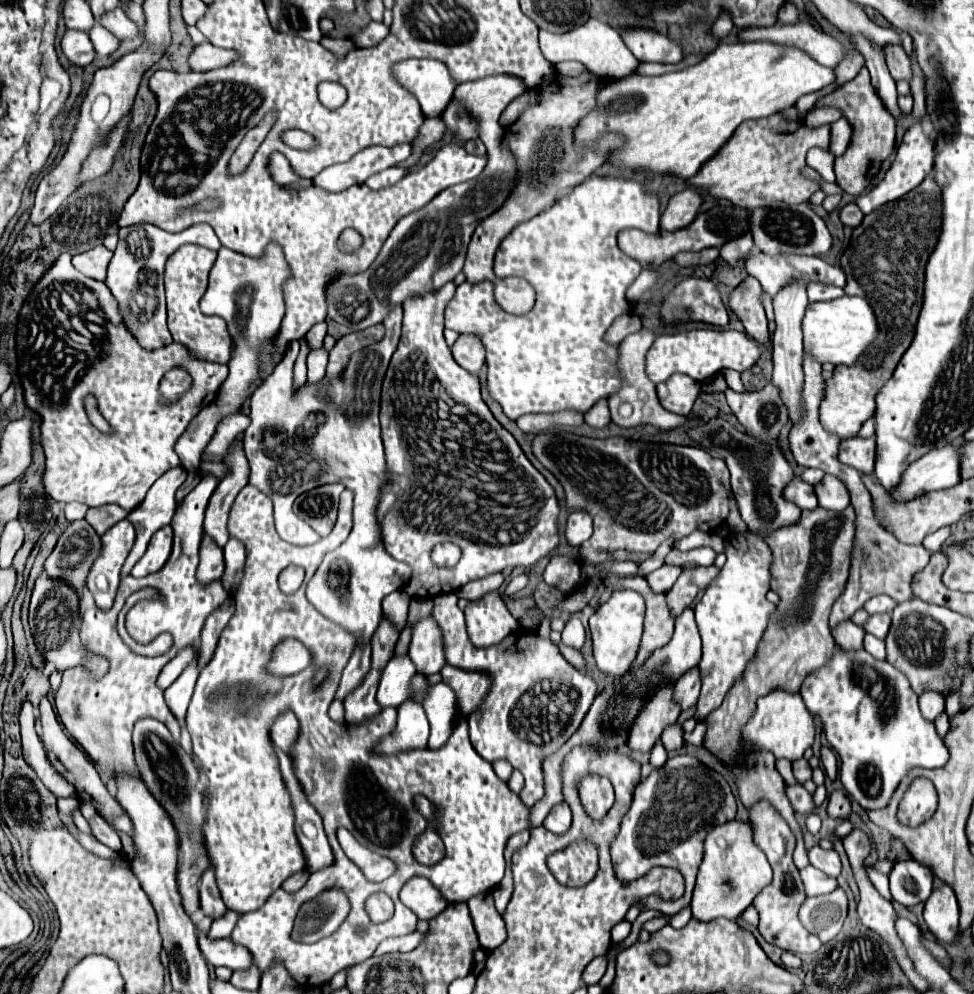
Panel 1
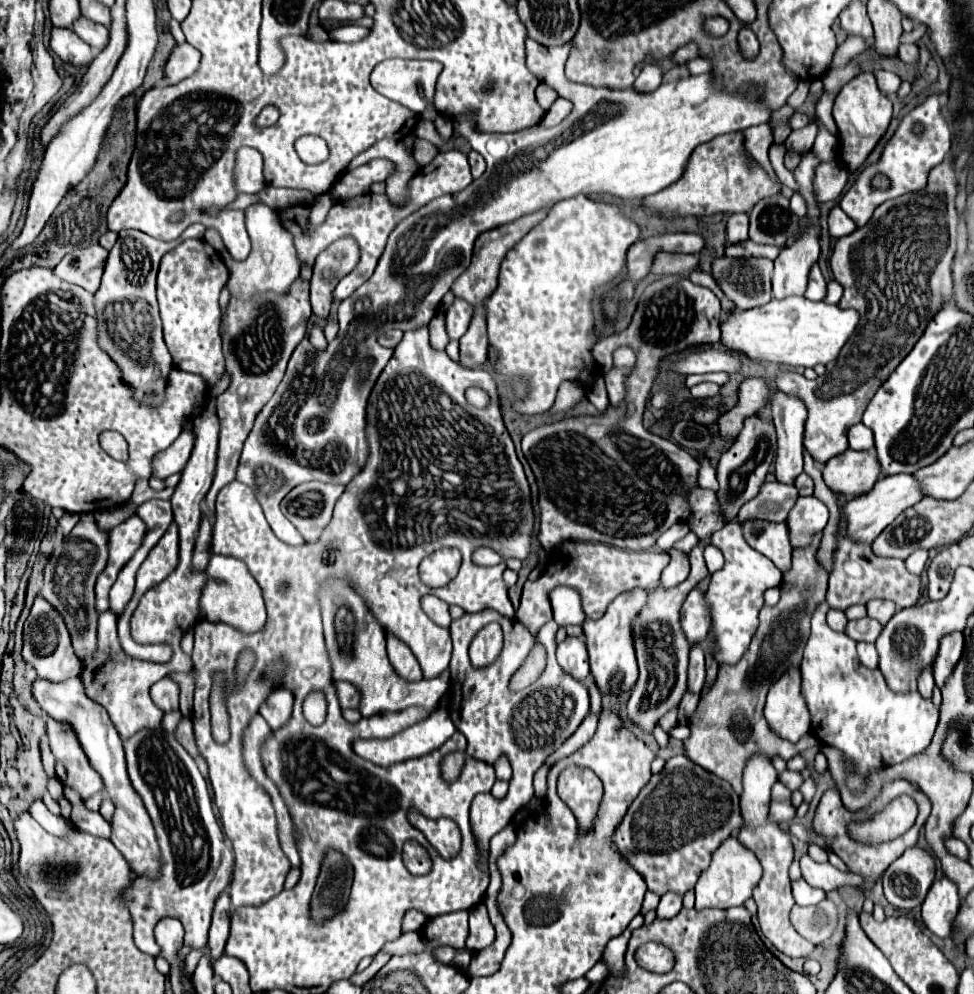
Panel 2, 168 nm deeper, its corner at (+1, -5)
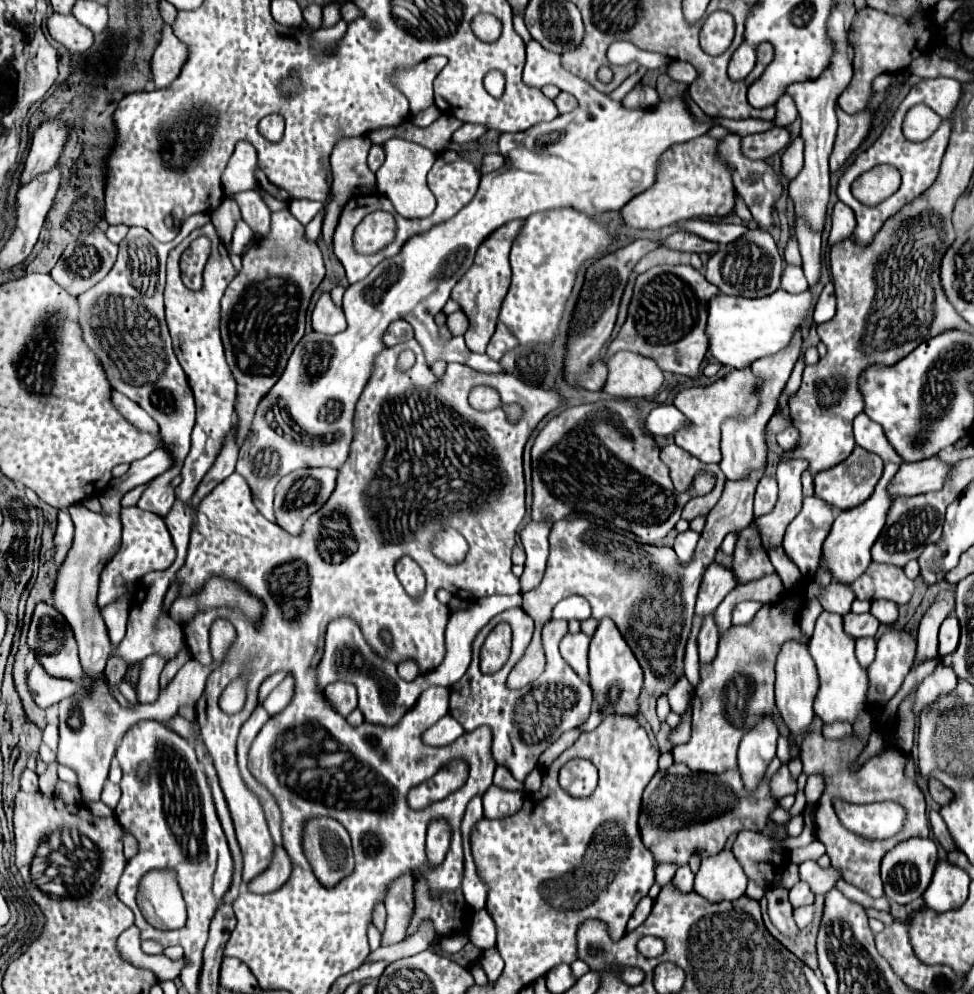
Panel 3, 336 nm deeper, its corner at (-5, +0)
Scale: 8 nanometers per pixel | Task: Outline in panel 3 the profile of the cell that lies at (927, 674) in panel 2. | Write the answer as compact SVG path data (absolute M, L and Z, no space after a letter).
M951 589L941 591L939 597L935 599L935 603L923 615L923 619L919 623L919 631L917 631L917 643L919 643L917 659L921 663L939 657L939 653L937 653L937 647L939 647L937 633L939 633L939 625L943 623L943 619L947 619L947 615L953 607L953 599L955 597L953 597Z

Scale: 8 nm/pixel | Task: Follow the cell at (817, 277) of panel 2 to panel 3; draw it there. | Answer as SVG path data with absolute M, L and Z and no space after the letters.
M795 217L795 229L803 257L803 271L809 281L809 287L813 287L819 283L821 277L821 235L809 231L809 227L805 227L799 217Z

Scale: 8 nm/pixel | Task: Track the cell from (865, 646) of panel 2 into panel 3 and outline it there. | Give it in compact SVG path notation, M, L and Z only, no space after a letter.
M863 637L863 639L857 639L857 645L855 645L855 653L857 653L857 659L863 667L869 667L875 659L875 645L877 641L873 637Z

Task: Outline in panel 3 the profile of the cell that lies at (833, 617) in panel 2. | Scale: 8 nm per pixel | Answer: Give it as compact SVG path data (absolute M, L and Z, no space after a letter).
M815 581L807 585L807 599L817 597L823 605L825 611L837 613L837 615L847 615L851 611L851 603L855 599L853 591L841 583L831 583L827 589L821 589Z

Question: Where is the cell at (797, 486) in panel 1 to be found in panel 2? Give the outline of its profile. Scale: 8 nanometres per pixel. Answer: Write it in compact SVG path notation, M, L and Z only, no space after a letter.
M765 482L759 494L739 510L737 518L741 524L747 520L785 522L797 498L799 498L799 492L795 486L787 486L781 482Z

